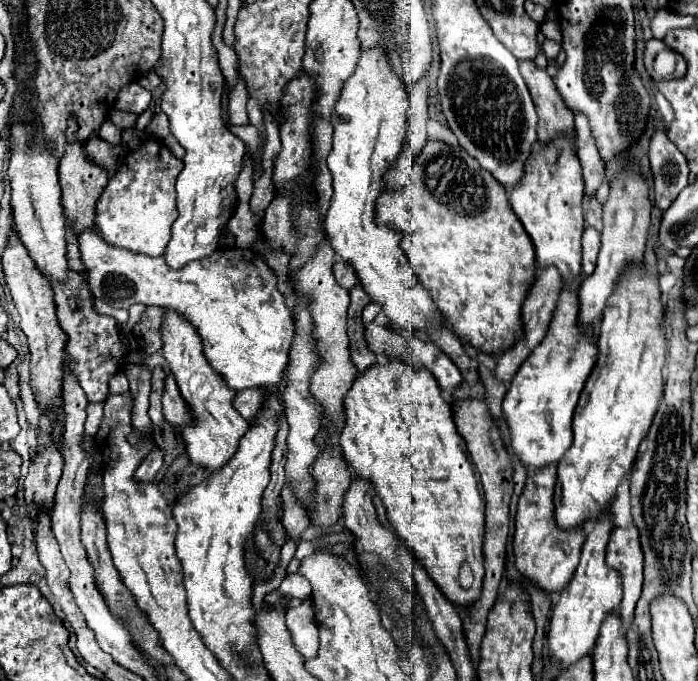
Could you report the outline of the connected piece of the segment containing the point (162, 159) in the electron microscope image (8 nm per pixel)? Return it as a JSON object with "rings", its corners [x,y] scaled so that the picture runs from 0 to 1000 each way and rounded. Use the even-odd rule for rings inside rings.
{"rings":[[[211,204],[199,219],[185,222],[173,236],[168,260],[156,266],[148,289],[139,295],[139,336],[145,348],[168,363],[179,363],[205,374],[234,374],[242,357],[242,336],[254,322],[251,263],[262,236],[222,204]]]}

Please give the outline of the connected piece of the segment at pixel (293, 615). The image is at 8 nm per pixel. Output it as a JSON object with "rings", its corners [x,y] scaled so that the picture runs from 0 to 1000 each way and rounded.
{"rings":[[[437,880],[428,891],[411,894],[411,924],[420,932],[420,944],[426,956],[446,968],[454,962],[457,953],[457,924],[451,915],[451,897],[448,897],[448,880]]]}

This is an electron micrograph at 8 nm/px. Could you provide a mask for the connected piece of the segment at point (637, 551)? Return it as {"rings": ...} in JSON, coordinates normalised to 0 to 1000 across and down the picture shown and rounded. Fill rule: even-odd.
{"rings":[[[907,765],[901,774],[878,777],[870,800],[870,830],[884,836],[893,847],[893,883],[887,903],[895,918],[901,918],[921,859],[921,809],[915,797],[915,777]]]}

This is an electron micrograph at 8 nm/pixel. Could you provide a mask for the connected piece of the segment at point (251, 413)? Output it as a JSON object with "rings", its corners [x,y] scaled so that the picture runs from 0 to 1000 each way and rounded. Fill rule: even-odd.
{"rings":[[[365,568],[365,571],[348,571],[348,574],[342,574],[334,595],[337,595],[337,601],[340,601],[354,618],[360,618],[360,615],[374,604],[377,592],[380,592],[380,571],[377,571],[377,568],[374,568],[374,571]]]}

